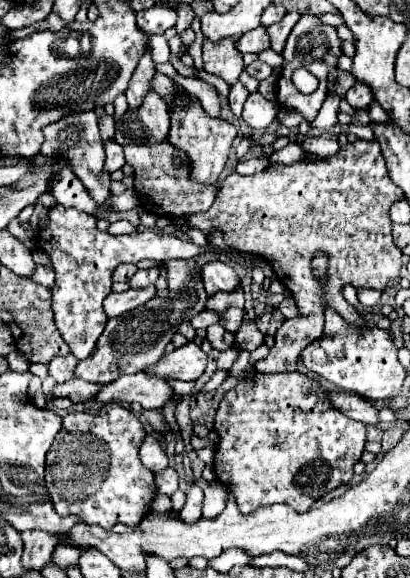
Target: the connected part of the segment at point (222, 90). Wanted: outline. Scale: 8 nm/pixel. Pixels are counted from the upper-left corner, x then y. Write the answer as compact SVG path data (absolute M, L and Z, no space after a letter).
M193 66L193 69L196 73L196 77L206 81L207 83L215 86L216 90L225 98L228 99L230 86L223 81L220 77L215 75L211 75L206 71L202 71Z

